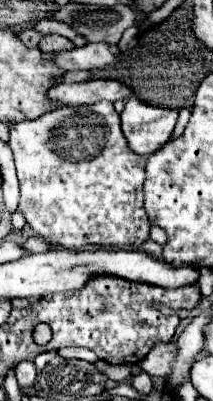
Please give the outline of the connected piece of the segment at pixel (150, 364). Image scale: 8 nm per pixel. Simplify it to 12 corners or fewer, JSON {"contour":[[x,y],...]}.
{"contour":[[157,343],[139,363],[149,375],[167,377],[177,345]]}

